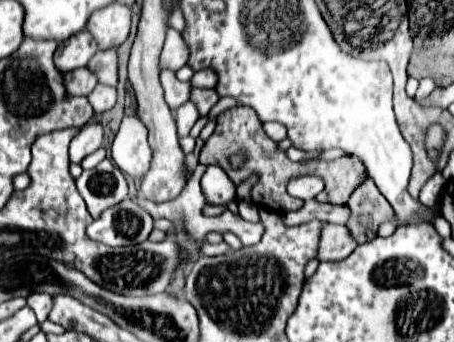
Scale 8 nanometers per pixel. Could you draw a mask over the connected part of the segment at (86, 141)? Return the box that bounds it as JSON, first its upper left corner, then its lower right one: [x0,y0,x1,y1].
[69,124,103,164]

